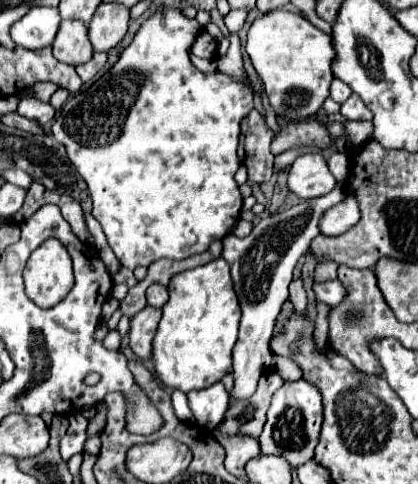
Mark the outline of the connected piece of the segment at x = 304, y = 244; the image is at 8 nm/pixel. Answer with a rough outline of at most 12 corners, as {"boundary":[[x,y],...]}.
{"boundary":[[332,192],[228,234],[242,306],[230,398],[270,370],[274,322],[300,256],[320,234]]}

